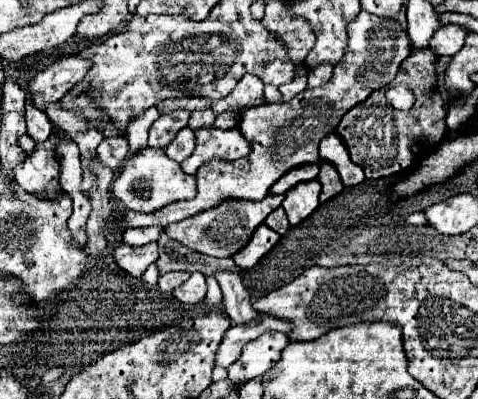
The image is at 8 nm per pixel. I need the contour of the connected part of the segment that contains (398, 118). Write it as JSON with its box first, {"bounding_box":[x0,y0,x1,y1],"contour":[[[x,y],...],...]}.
{"bounding_box":[337,48,447,178],"contour":[[[431,48],[417,50],[417,54],[411,54],[403,64],[393,80],[393,84],[409,84],[415,92],[415,106],[411,110],[395,110],[385,100],[385,90],[381,88],[373,92],[365,102],[357,104],[353,110],[349,110],[339,128],[337,134],[343,138],[351,160],[363,168],[367,178],[385,178],[393,176],[401,170],[407,170],[415,162],[415,154],[411,152],[411,144],[415,140],[425,140],[427,144],[437,144],[443,140],[447,124],[445,124],[445,110],[443,110],[443,96],[437,88],[437,74],[435,74],[435,62],[437,56]]]}

